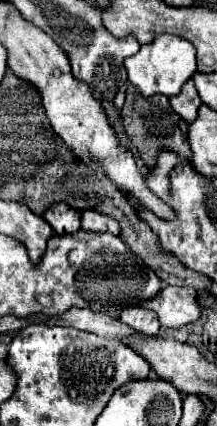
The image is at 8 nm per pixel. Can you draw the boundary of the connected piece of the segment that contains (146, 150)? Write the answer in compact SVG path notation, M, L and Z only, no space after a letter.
M129 83L125 105L123 105L123 111L121 111L121 119L123 119L125 133L133 141L137 155L143 159L145 167L155 167L157 153L161 149L171 149L179 157L191 159L191 149L189 149L189 143L187 143L187 121L183 121L179 115L175 115L175 111L171 111L169 97L163 97L163 95L143 97L137 91L137 87Z

